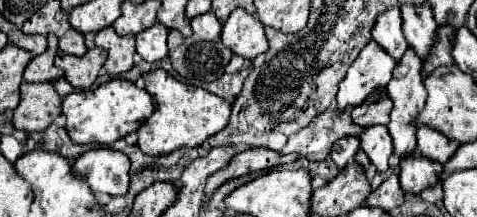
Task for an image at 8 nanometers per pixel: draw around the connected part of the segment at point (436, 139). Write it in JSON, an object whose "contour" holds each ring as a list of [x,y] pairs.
{"contour":[[[418,126],[416,136],[418,136],[418,152],[440,164],[446,164],[460,146],[456,140],[450,140],[440,132],[436,134],[436,130],[428,126]]]}

